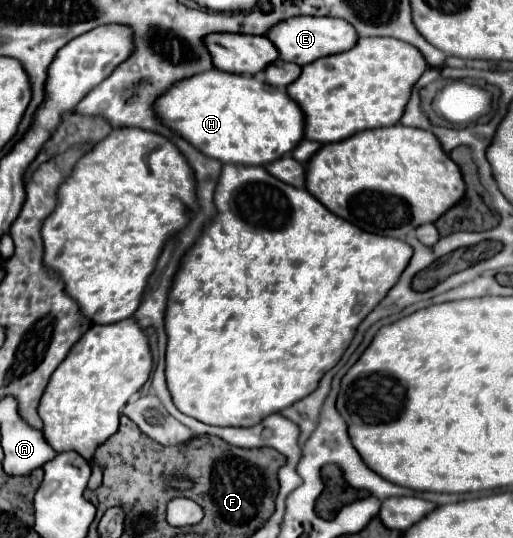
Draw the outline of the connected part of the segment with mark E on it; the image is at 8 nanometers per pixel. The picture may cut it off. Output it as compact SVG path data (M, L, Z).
M298 16L298 18L290 18L286 22L280 22L278 26L274 26L268 32L268 38L276 44L280 58L286 62L294 62L298 66L306 66L318 58L324 56L332 56L332 54L340 54L350 50L356 42L358 42L358 34L354 30L352 24L348 24L346 20L340 18L328 18L328 16Z

